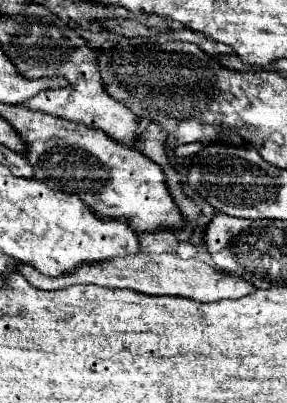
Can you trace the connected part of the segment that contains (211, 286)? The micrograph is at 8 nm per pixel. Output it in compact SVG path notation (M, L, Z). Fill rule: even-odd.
M162 253L162 255L128 255L128 257L118 257L112 259L110 263L94 263L94 265L86 265L80 267L78 271L74 271L74 275L62 275L62 279L50 279L50 277L42 277L38 275L32 267L20 265L18 273L22 273L26 277L26 281L30 285L34 285L36 289L62 289L68 285L76 285L76 283L94 283L94 285L102 285L102 287L122 287L122 289L134 289L138 293L146 293L146 295L174 295L174 297L188 297L200 303L212 303L212 301L220 301L220 299L238 299L244 295L250 295L252 291L256 291L256 287L246 281L240 275L232 275L232 273L224 273L224 271L216 271L214 267L198 261L198 259L180 259L178 255L170 255L170 253Z

